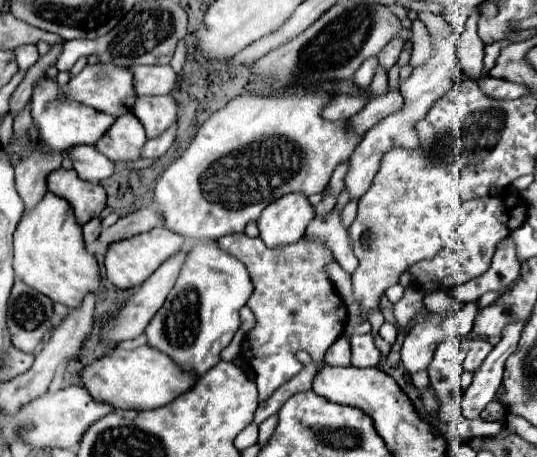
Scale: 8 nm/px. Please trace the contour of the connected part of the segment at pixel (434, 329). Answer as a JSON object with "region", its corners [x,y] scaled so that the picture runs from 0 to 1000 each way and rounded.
{"region":[[[804,685],[793,702],[775,711],[771,720],[764,720],[764,729],[756,733],[745,777],[749,777],[749,794],[752,794],[752,807],[760,821],[797,807],[816,751],[823,751],[831,737],[816,711],[823,698],[827,698],[827,689]]]}

